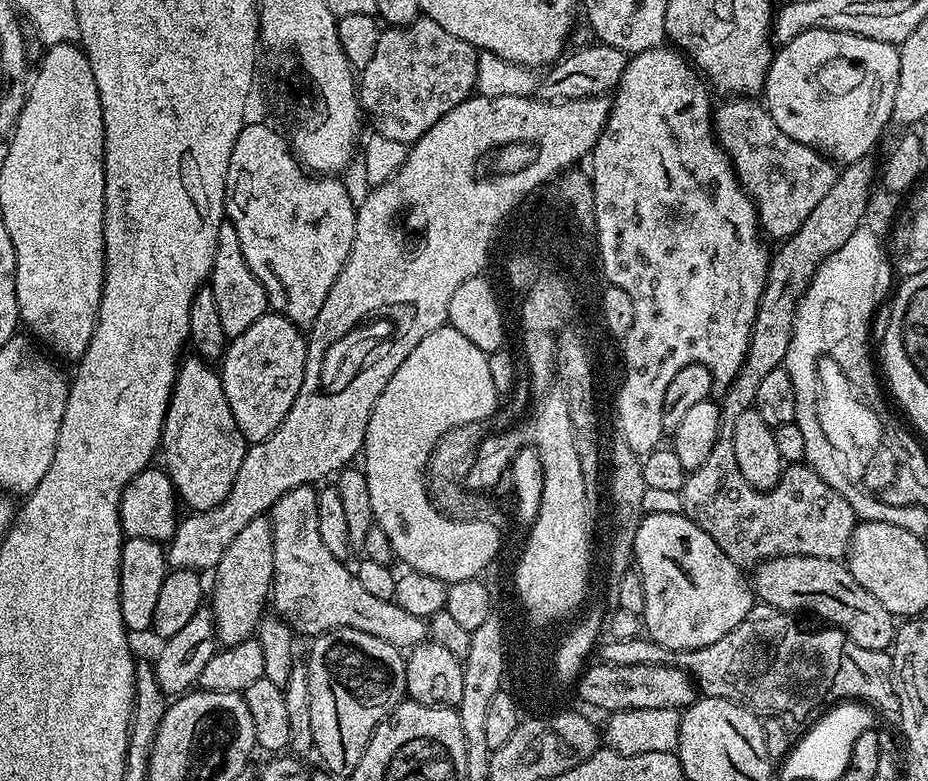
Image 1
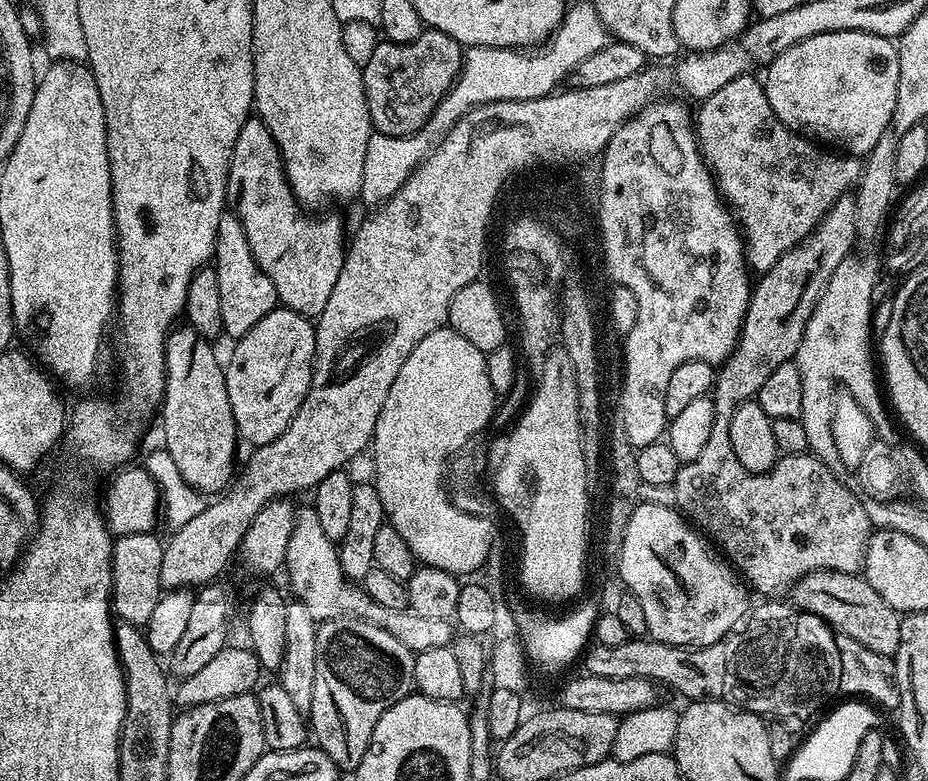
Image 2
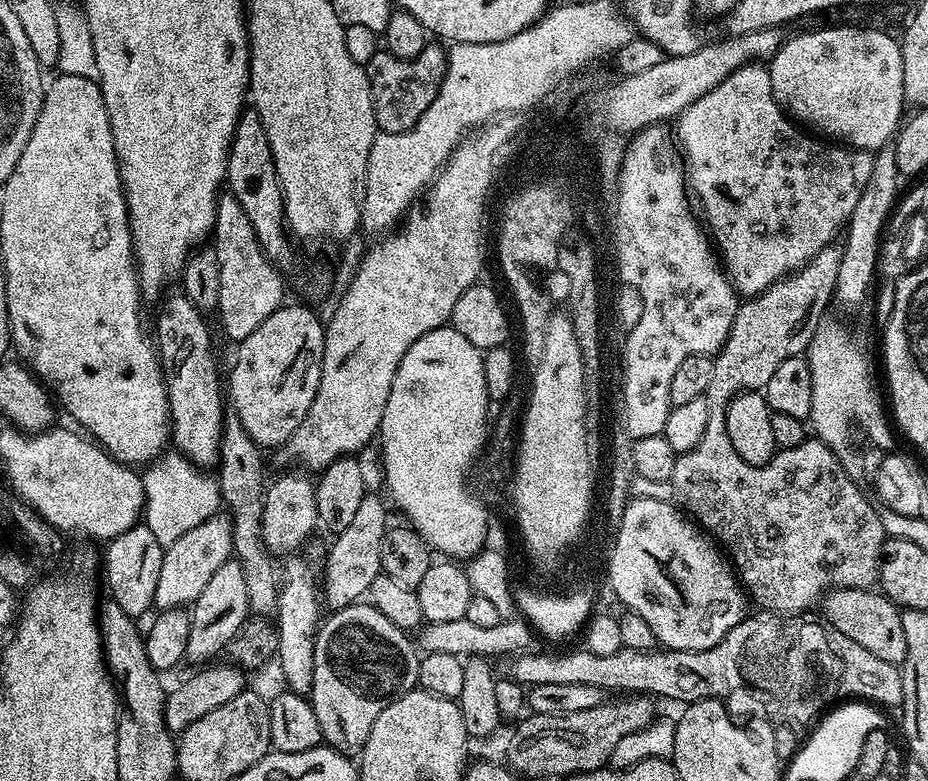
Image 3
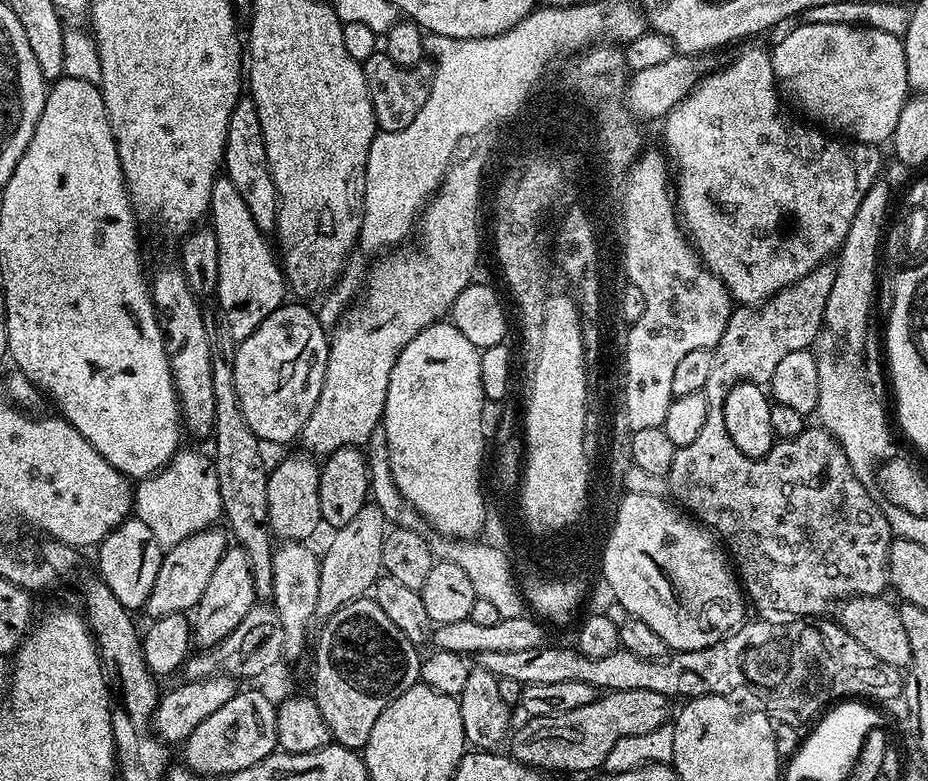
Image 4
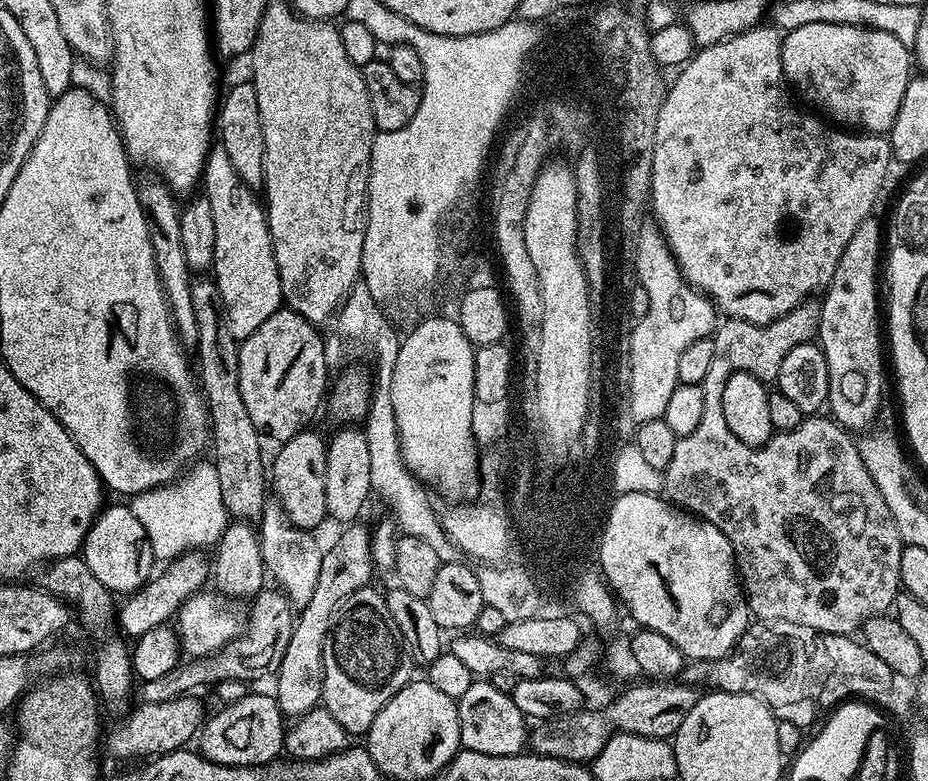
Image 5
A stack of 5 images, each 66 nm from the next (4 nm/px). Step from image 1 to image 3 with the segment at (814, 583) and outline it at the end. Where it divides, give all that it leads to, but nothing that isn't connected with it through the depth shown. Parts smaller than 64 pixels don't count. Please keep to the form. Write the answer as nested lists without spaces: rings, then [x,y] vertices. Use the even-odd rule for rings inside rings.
[[[863,588],[831,589],[825,593],[821,606],[825,616],[823,619],[829,627],[845,634],[852,642],[886,662],[896,665],[903,663],[908,647],[901,624],[901,609],[883,593]]]

